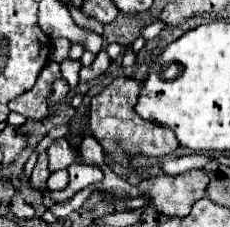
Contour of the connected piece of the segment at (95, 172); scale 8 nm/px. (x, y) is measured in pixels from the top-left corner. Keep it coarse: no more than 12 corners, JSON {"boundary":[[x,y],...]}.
{"boundary":[[69,166],[67,190],[51,194],[65,202],[75,192],[103,180],[97,166]]}

